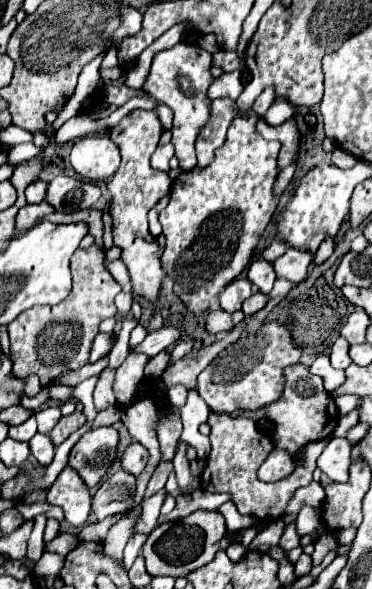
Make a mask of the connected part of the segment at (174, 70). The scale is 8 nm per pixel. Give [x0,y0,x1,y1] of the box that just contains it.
[143,44,213,170]

